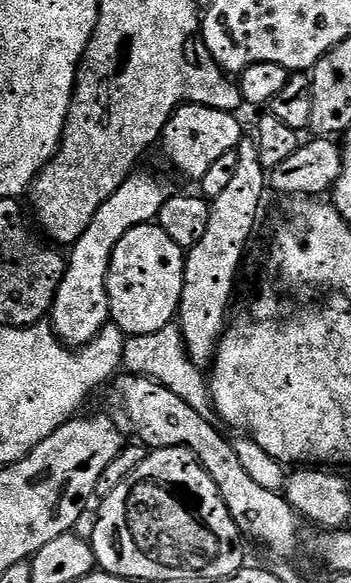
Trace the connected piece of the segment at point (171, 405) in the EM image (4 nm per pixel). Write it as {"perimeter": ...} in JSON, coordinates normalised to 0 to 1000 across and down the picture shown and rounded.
{"perimeter":[[[333,645],[305,674],[308,695],[322,702],[316,707],[350,724],[359,736],[365,727],[362,741],[368,744],[376,741],[387,748],[379,751],[396,762],[425,772],[484,767],[538,770],[570,789],[570,799],[593,810],[598,822],[610,822],[667,897],[684,902],[704,919],[709,914],[724,926],[744,928],[769,947],[786,949],[775,952],[789,957],[840,957],[840,949],[855,942],[855,901],[860,902],[855,882],[806,844],[746,835],[738,828],[724,828],[712,815],[701,815],[661,756],[638,751],[601,729],[607,724],[595,717],[553,705],[541,691],[519,691],[519,684],[496,678],[496,671],[473,671],[473,664],[413,647]]]}

